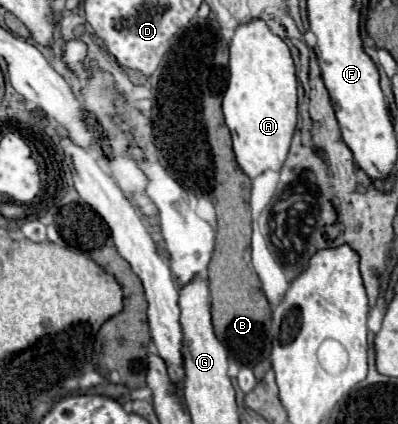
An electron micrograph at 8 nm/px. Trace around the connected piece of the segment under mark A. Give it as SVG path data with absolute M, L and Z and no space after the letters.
M252 20L238 26L230 42L230 80L222 98L222 112L232 136L236 162L248 178L256 178L266 170L278 172L282 168L296 130L296 88L296 68L286 42L272 34L262 20Z

